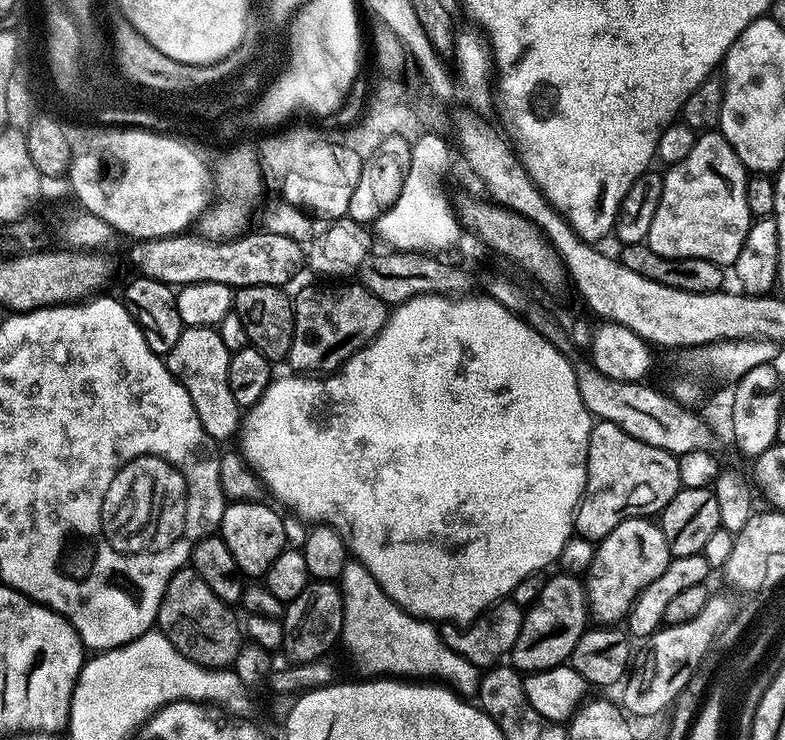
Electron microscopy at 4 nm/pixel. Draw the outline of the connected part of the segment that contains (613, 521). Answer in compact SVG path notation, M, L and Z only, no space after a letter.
M596 420L590 434L584 497L576 509L575 535L602 541L624 519L652 518L663 512L680 489L678 459L671 452L630 438L614 422Z

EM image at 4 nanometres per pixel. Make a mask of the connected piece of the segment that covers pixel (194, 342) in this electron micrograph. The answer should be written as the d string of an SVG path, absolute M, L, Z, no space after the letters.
M185 328L174 342L174 350L170 350L166 363L170 374L190 394L190 402L194 402L194 410L198 410L198 418L210 434L210 438L223 442L237 435L242 423L242 409L234 402L234 394L230 390L230 358L226 342L222 342L216 328Z

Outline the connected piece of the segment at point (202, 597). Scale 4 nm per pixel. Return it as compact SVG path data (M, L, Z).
M190 566L179 568L178 571L170 578L170 582L166 586L166 594L160 603L160 609L156 615L156 624L166 638L170 638L170 642L177 650L186 658L190 658L195 664L201 664L204 668L223 668L235 665L236 655L242 643L242 624L236 621L236 616L231 607L222 602L222 598L218 598L218 594L214 594L214 590L210 590L210 586L206 586L206 582L202 582L202 578Z

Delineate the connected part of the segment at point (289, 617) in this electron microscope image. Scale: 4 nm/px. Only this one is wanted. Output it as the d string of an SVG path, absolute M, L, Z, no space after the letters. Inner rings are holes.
M312 580L298 598L294 598L284 610L283 655L296 660L297 665L327 657L332 647L337 647L340 631L344 629L344 607L339 587L330 580Z

